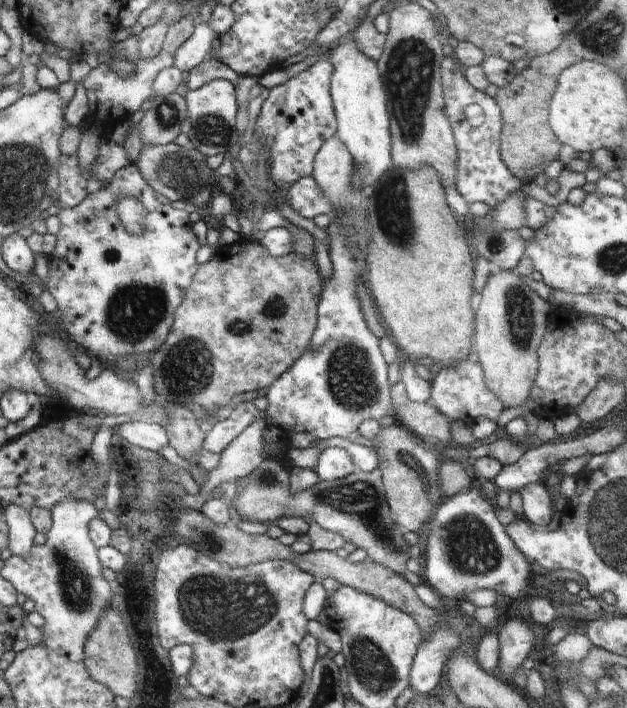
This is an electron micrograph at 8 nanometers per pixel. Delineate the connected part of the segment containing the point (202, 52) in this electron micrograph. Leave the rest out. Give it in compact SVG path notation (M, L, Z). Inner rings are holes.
M207 24L196 25L191 36L175 52L173 66L184 75L198 67L212 54L212 44L219 35Z

